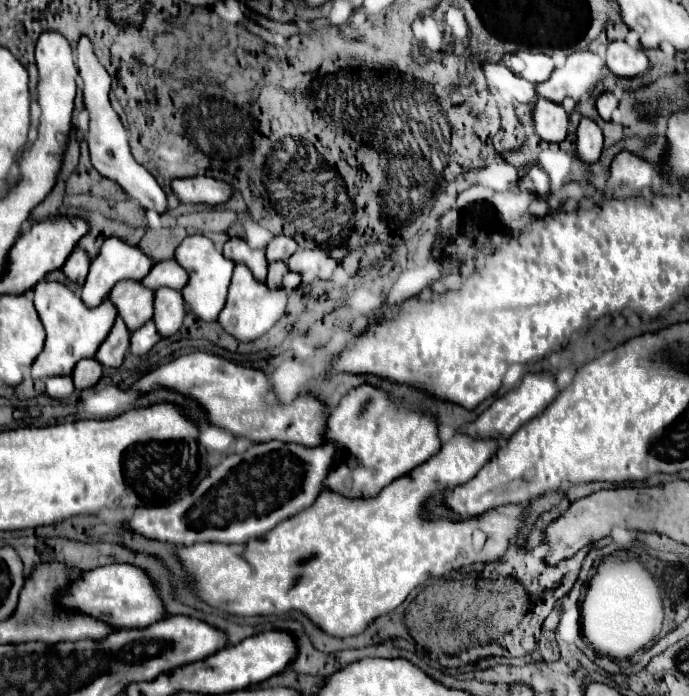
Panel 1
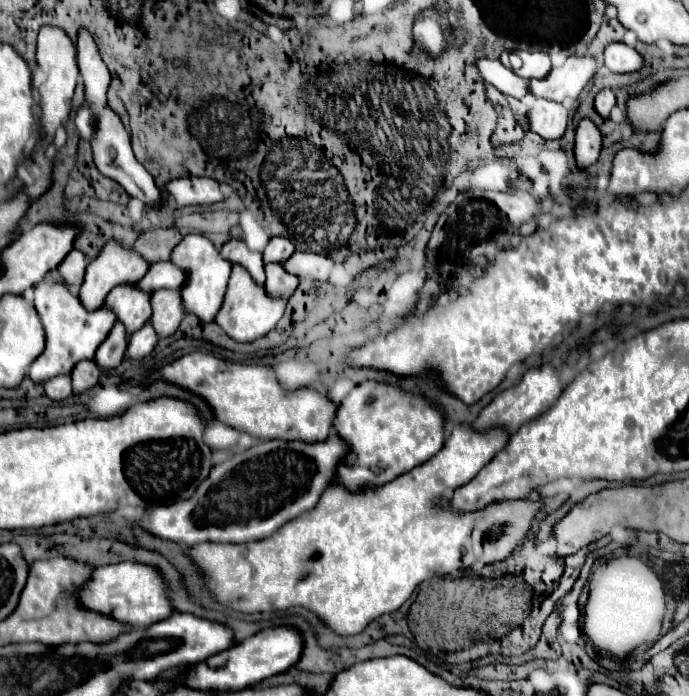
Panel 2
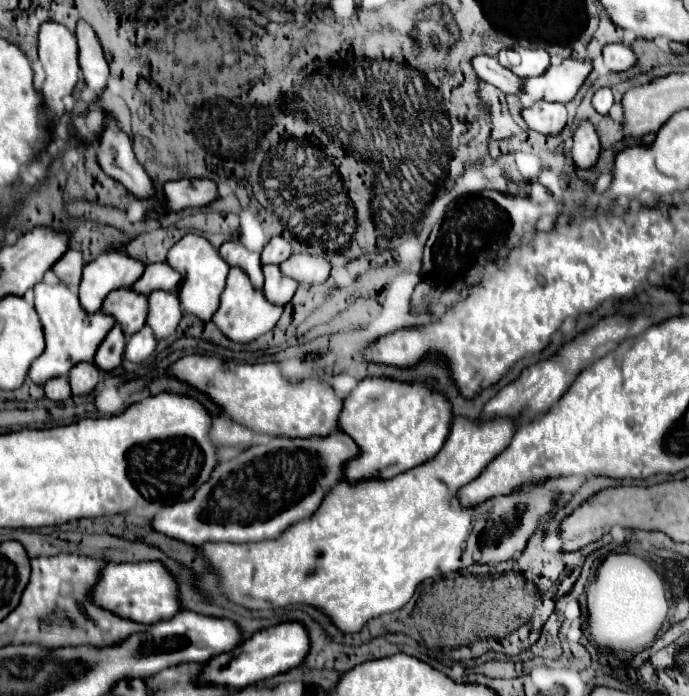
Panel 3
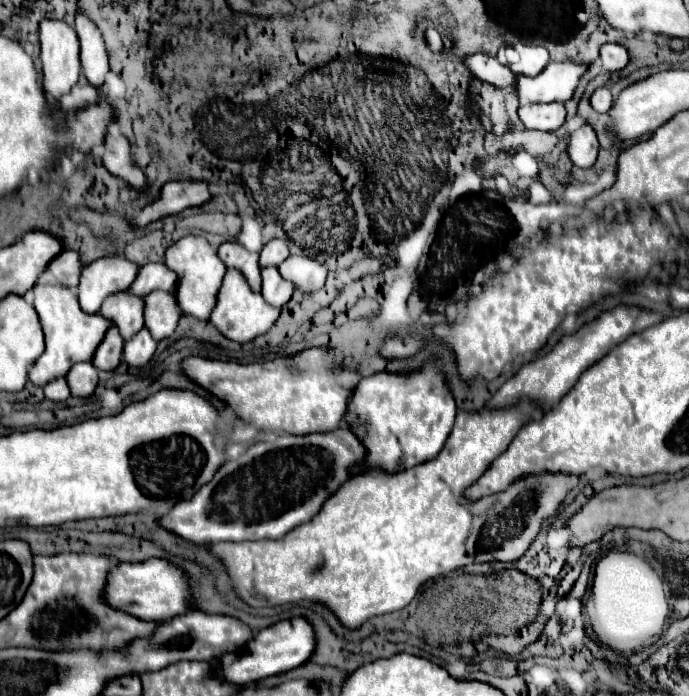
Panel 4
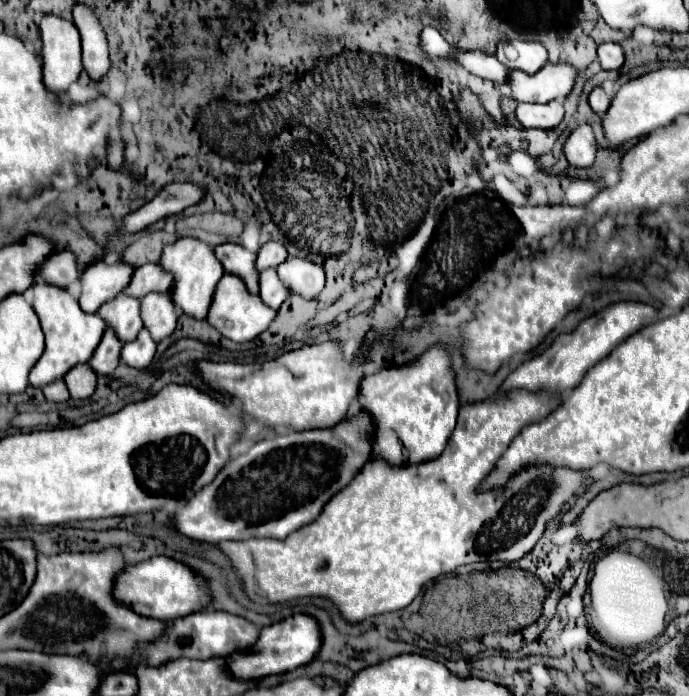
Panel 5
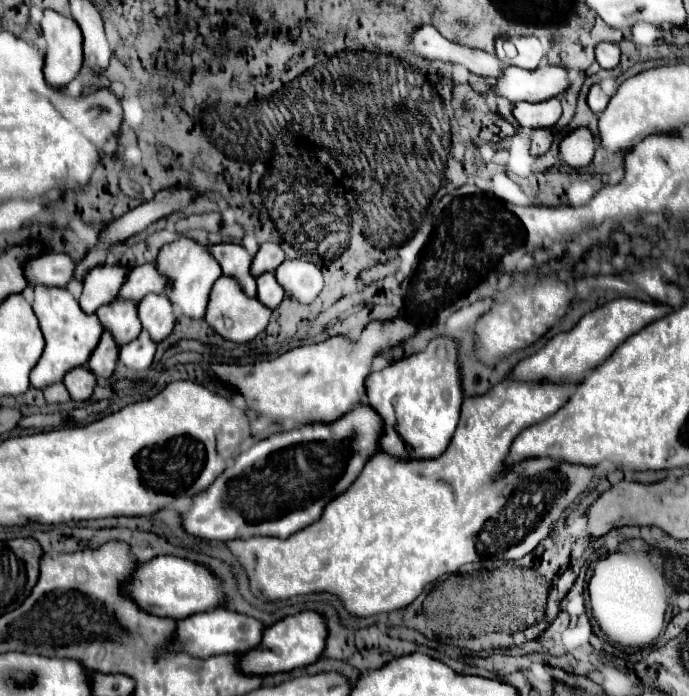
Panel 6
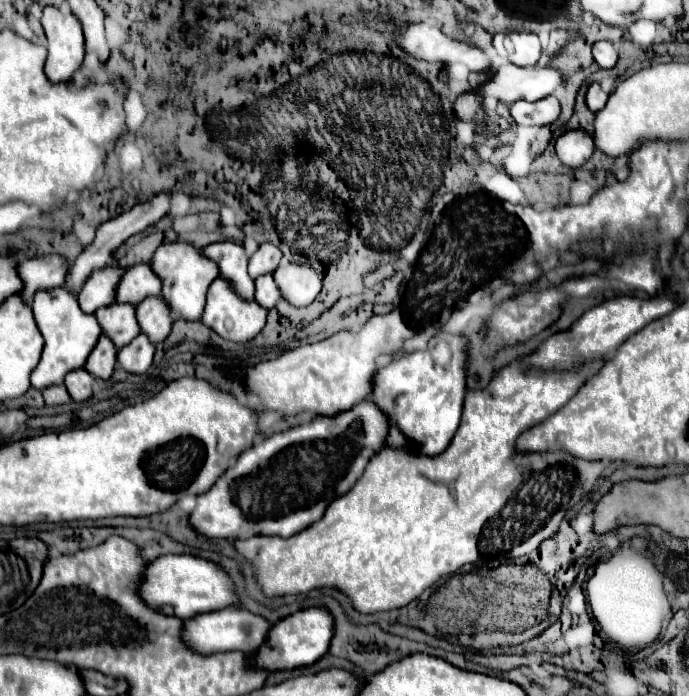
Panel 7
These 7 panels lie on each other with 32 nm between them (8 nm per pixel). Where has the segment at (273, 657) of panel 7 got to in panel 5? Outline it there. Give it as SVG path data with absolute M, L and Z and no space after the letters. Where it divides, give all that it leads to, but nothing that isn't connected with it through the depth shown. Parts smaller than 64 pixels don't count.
M294 614L268 628L262 628L258 642L244 652L234 652L228 658L228 666L232 674L240 676L242 680L258 680L270 674L290 672L294 668L310 664L316 658L316 652L320 652L320 636L322 636L322 628L314 616Z

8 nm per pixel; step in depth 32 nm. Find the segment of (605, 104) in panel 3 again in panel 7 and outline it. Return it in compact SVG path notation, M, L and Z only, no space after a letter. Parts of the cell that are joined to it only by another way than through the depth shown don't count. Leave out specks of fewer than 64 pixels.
M592 82L592 84L588 86L588 92L586 92L586 104L588 104L588 108L590 108L592 112L598 112L600 108L604 108L606 100L608 100L608 94L600 88L598 82Z

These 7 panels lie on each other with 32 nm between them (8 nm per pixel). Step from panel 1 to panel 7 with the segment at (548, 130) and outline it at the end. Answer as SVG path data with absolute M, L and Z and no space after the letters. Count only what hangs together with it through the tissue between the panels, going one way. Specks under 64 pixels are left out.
M546 96L536 102L516 102L510 106L510 114L518 126L552 124L560 114L560 104L554 96Z

